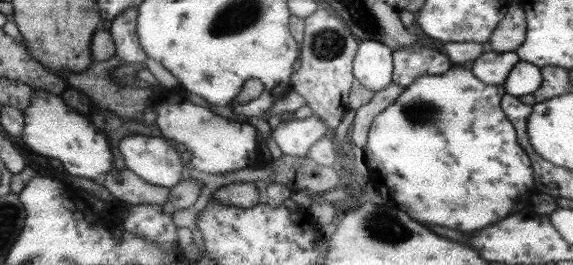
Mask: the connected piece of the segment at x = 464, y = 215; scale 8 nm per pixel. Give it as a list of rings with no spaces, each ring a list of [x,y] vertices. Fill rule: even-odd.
[[[454,65],[447,73],[441,75],[424,75],[418,77],[416,82],[405,87],[402,94],[398,96],[395,103],[388,106],[381,114],[378,114],[369,129],[367,137],[367,146],[364,151],[364,160],[369,171],[369,181],[374,184],[378,194],[384,199],[384,203],[392,202],[396,206],[400,206],[400,210],[408,210],[408,214],[412,214],[412,218],[416,220],[426,220],[424,224],[434,224],[434,226],[446,226],[452,230],[460,230],[460,232],[476,232],[482,228],[488,228],[492,224],[498,224],[500,220],[508,218],[526,206],[531,205],[530,202],[532,192],[534,190],[535,174],[532,169],[532,161],[528,157],[528,153],[520,147],[517,140],[517,133],[514,125],[508,121],[501,108],[502,96],[506,90],[503,86],[490,85],[480,81],[476,75],[468,69],[464,69],[461,65]]]

